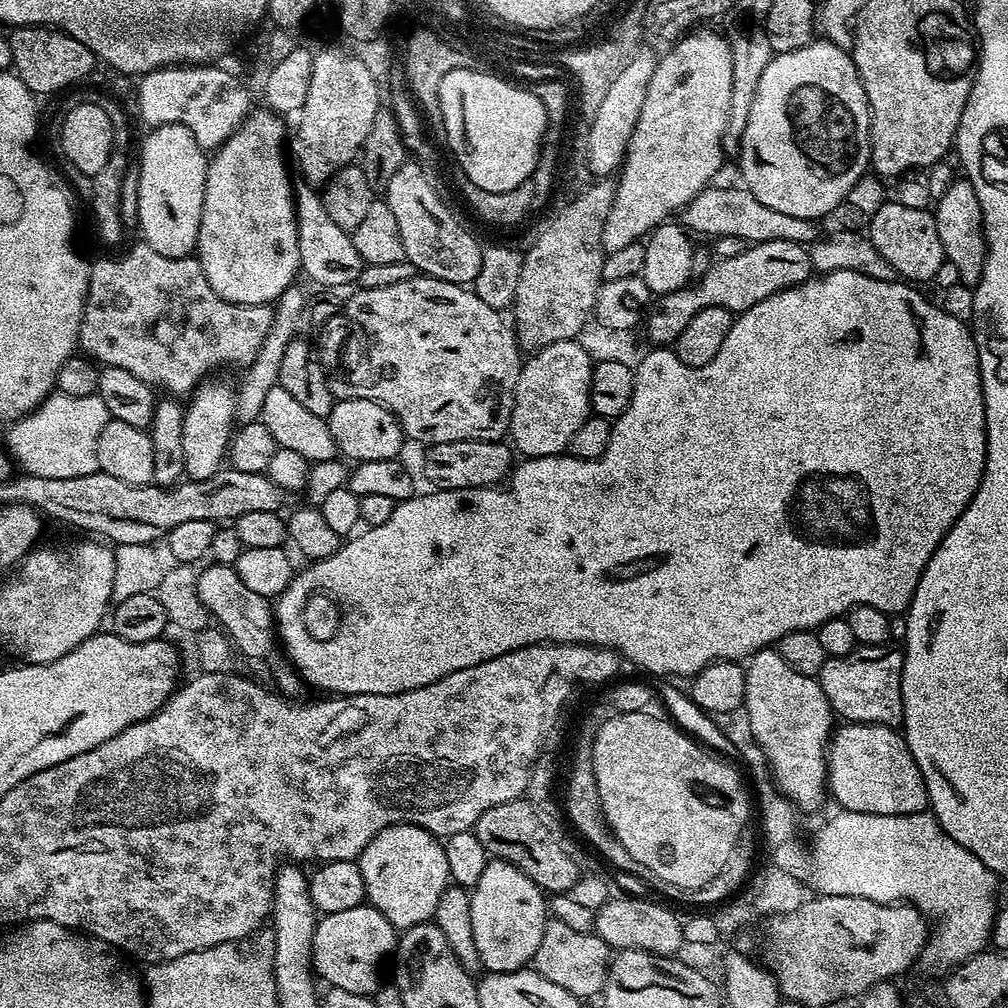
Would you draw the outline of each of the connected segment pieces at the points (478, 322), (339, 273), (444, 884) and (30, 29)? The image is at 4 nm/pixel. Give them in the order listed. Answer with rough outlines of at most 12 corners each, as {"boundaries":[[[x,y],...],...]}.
{"boundaries":[[[471,287],[390,296],[392,394],[409,441],[503,441],[516,329]],[[312,186],[297,187],[303,275],[355,285],[365,262]],[[382,830],[358,857],[393,928],[429,923],[450,887],[441,837]],[[16,26],[12,68],[35,94],[84,80],[96,55],[51,26]]]}

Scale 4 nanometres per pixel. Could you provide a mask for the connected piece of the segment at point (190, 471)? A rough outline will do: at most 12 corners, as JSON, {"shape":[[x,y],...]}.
{"shape":[[201,384],[186,404],[190,480],[220,471],[234,431],[235,391]]}

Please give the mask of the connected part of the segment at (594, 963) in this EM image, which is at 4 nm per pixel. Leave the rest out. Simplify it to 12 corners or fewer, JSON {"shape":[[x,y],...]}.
{"shape":[[545,923],[532,959],[542,978],[581,998],[608,981],[595,931]]}

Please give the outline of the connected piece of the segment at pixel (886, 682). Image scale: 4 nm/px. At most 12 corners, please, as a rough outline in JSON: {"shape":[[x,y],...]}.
{"shape":[[899,647],[829,656],[818,677],[833,713],[904,723]]}

